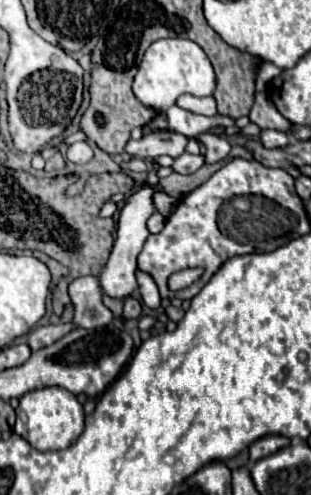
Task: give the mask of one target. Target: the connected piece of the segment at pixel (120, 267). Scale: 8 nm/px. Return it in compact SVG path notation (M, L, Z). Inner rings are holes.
M142 182L124 202L124 206L120 208L120 218L118 218L118 224L116 224L116 242L114 242L114 250L106 262L106 266L102 268L100 272L100 286L102 286L102 292L110 298L128 298L136 288L138 288L138 282L136 282L136 260L138 260L138 254L146 242L146 238L150 236L148 232L148 218L156 212L156 204L154 204L154 194L156 192L164 192L164 188L160 184L156 186L150 186L148 182Z

